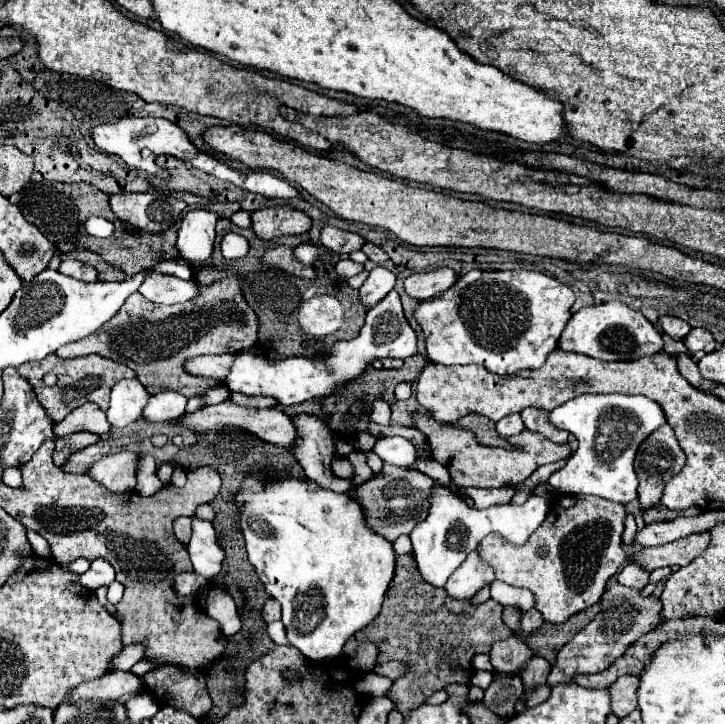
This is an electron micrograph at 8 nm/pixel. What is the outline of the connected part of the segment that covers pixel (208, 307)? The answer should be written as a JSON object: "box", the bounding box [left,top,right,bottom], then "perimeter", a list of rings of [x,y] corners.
{"box":[56,276,258,398],"perimeter":[[[230,276],[210,286],[200,286],[200,296],[176,306],[160,306],[148,302],[140,292],[134,292],[116,316],[100,328],[100,332],[92,332],[92,336],[58,348],[56,356],[78,358],[98,354],[132,368],[136,372],[136,380],[148,390],[148,394],[174,390],[192,398],[204,394],[210,386],[218,386],[218,382],[186,374],[182,364],[188,358],[226,352],[236,354],[248,346],[256,346],[256,342],[258,318],[242,296],[240,280]]]}

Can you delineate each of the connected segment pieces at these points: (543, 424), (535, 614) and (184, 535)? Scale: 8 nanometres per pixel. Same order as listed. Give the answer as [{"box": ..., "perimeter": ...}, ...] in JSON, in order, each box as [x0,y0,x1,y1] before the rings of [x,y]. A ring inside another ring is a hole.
[{"box":[522,408,568,444],"perimeter":[[[526,408],[522,410],[522,420],[526,424],[528,430],[532,432],[540,432],[546,438],[550,438],[556,444],[564,444],[568,440],[568,432],[556,428],[550,420],[548,420],[548,410],[540,410],[540,408]]]},{"box":[516,608,544,638],"perimeter":[[[532,608],[528,612],[524,612],[524,610],[520,610],[520,612],[522,612],[520,632],[516,632],[516,636],[524,638],[524,636],[528,636],[528,632],[536,632],[544,624],[544,618],[542,618],[542,614],[536,608]]]},{"box":[174,518,192,546],"perimeter":[[[178,518],[174,522],[174,534],[186,546],[190,536],[192,536],[192,518]]]}]

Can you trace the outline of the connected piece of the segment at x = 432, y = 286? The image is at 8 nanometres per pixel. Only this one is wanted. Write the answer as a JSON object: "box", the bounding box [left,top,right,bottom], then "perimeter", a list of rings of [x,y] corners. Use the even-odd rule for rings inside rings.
{"box":[404,268,456,300],"perimeter":[[[436,268],[432,272],[422,272],[422,274],[412,274],[404,280],[406,292],[412,298],[426,300],[432,298],[434,294],[440,294],[448,290],[456,282],[456,272],[450,268]]]}

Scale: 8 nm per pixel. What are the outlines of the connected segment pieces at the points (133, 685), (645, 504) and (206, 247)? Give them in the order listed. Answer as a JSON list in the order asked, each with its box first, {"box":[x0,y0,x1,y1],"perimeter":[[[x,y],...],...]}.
[{"box":[66,670,148,702],"perimeter":[[[116,670],[102,678],[96,678],[92,682],[80,684],[66,700],[68,702],[76,702],[80,698],[86,698],[86,700],[110,700],[112,698],[112,700],[116,700],[116,698],[124,696],[126,692],[148,692],[148,688],[132,672]]]},{"box":[634,424,684,508],"perimeter":[[[668,424],[660,426],[656,432],[652,432],[652,436],[648,436],[640,448],[638,448],[638,454],[636,454],[636,460],[634,460],[634,468],[636,468],[636,474],[638,474],[638,500],[642,504],[642,508],[650,508],[654,504],[660,502],[662,498],[662,492],[664,492],[664,484],[680,472],[680,468],[684,466],[684,452],[672,432],[672,428]]]},{"box":[176,210,218,262],"perimeter":[[[190,210],[182,216],[176,248],[186,262],[206,262],[212,256],[214,226],[218,216],[210,210]]]}]

